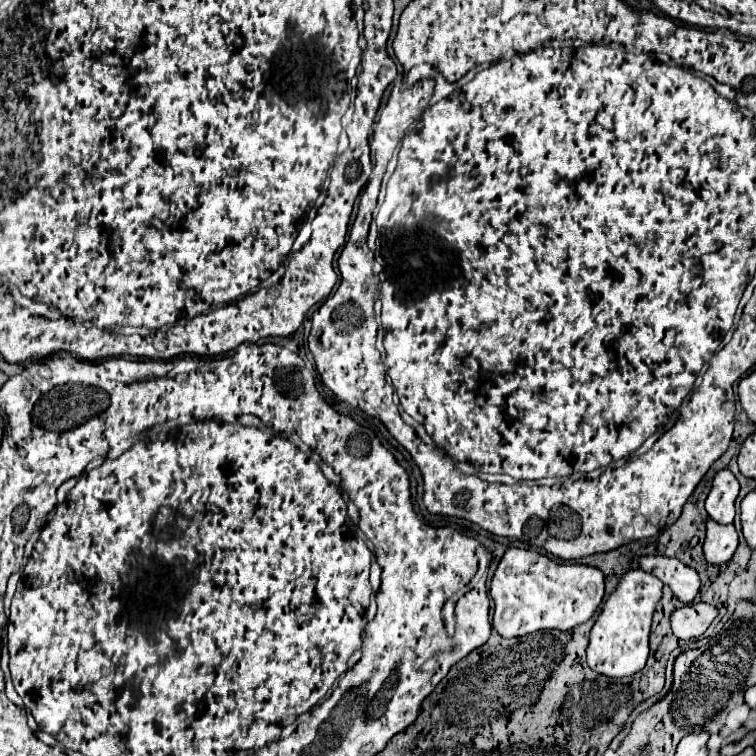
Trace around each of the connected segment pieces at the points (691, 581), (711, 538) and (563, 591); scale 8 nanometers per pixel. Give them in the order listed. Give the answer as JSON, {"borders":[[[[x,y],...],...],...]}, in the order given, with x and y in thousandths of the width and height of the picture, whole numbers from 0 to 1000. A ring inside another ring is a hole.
{"borders":[[[[847,735],[844,746],[852,757],[873,765],[876,772],[881,772],[889,780],[889,786],[905,799],[913,799],[923,786],[926,765],[921,754],[910,751],[899,741],[884,735]]],[[[937,685],[934,690],[934,714],[931,714],[931,738],[937,746],[960,746],[968,741],[971,730],[976,725],[976,706],[968,693],[955,696]]],[[[676,724],[667,730],[651,772],[653,794],[651,828],[664,844],[696,841],[714,833],[749,835],[780,820],[799,780],[799,759],[775,746],[738,746],[706,728]]]]}

